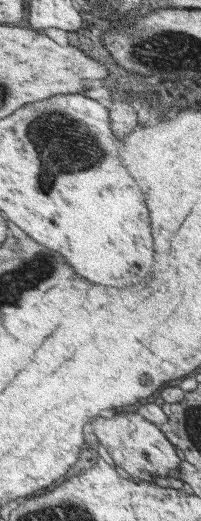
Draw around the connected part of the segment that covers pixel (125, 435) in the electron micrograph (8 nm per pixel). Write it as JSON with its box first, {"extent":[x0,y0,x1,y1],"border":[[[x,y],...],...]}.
{"extent":[91,411,182,478],"border":[[[138,411],[99,415],[92,423],[91,435],[93,441],[104,446],[116,465],[133,478],[145,477],[145,473],[153,473],[156,477],[174,477],[182,465],[181,457],[175,451],[176,445],[166,436],[161,426],[149,421]]]}

